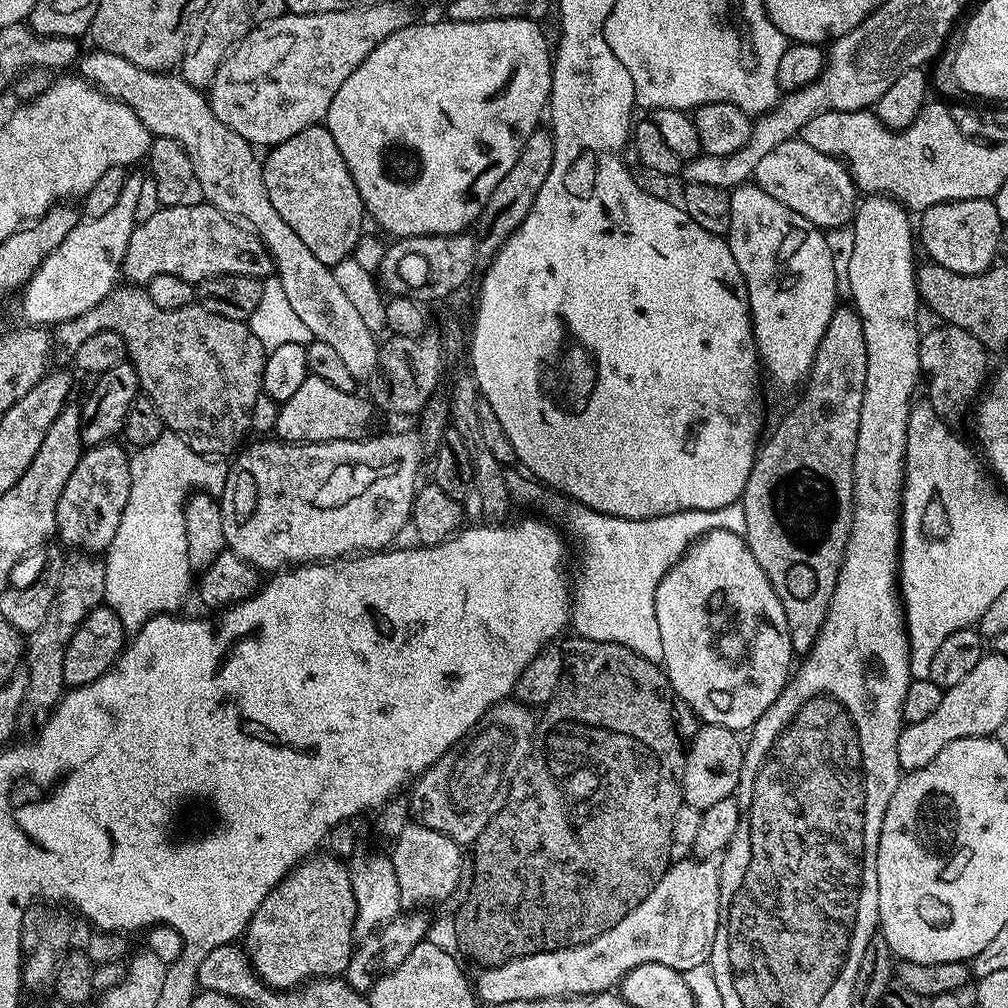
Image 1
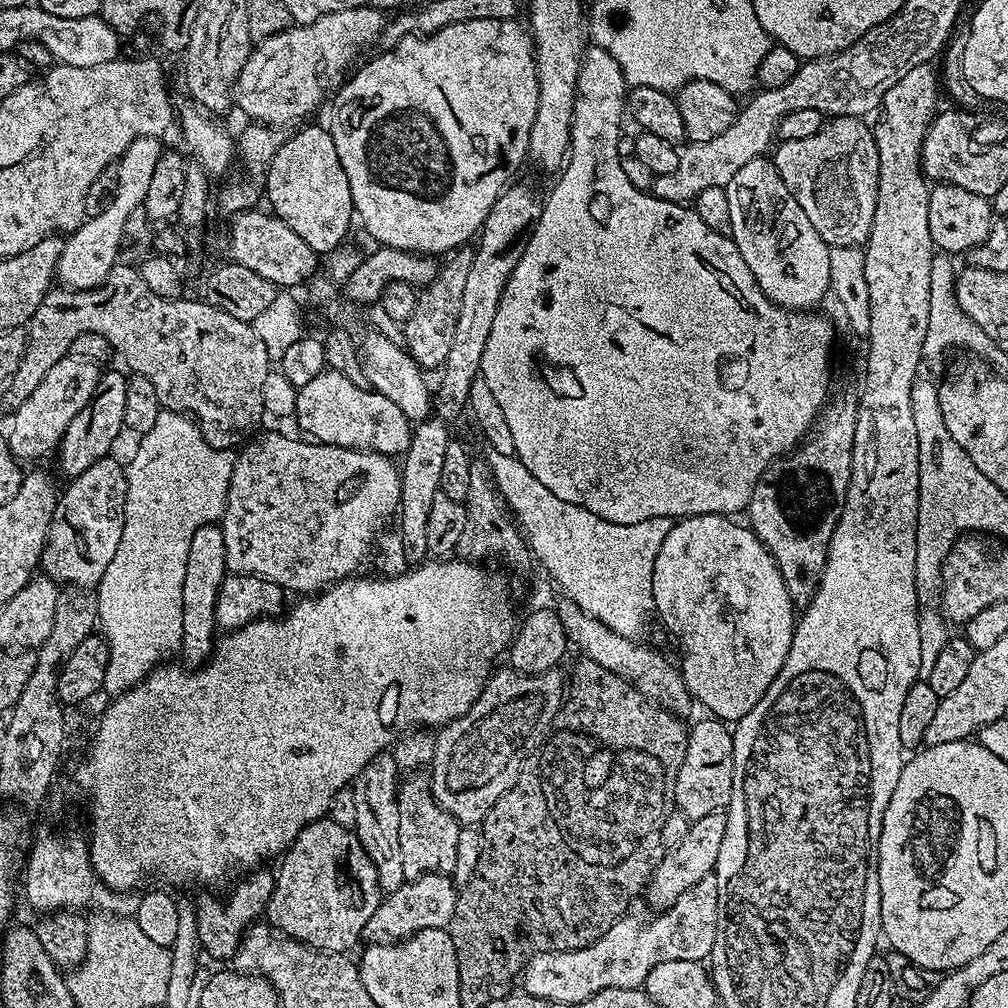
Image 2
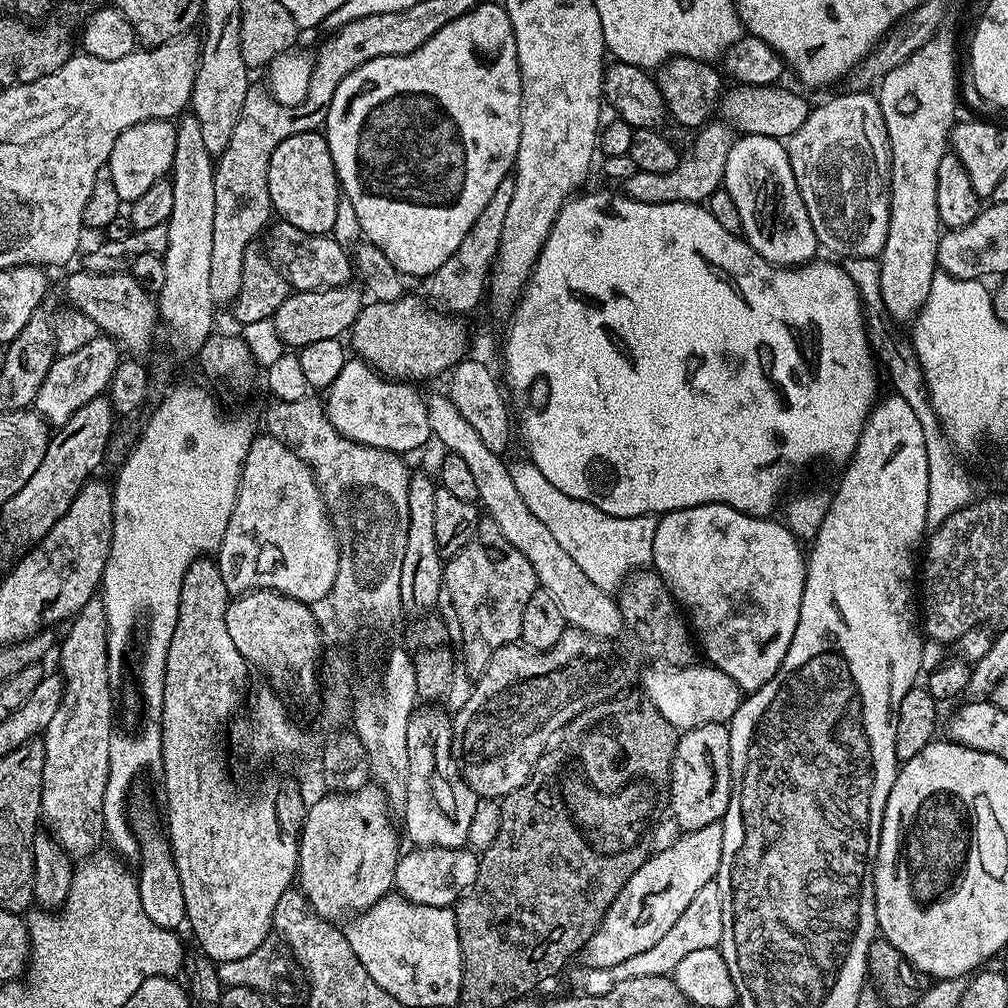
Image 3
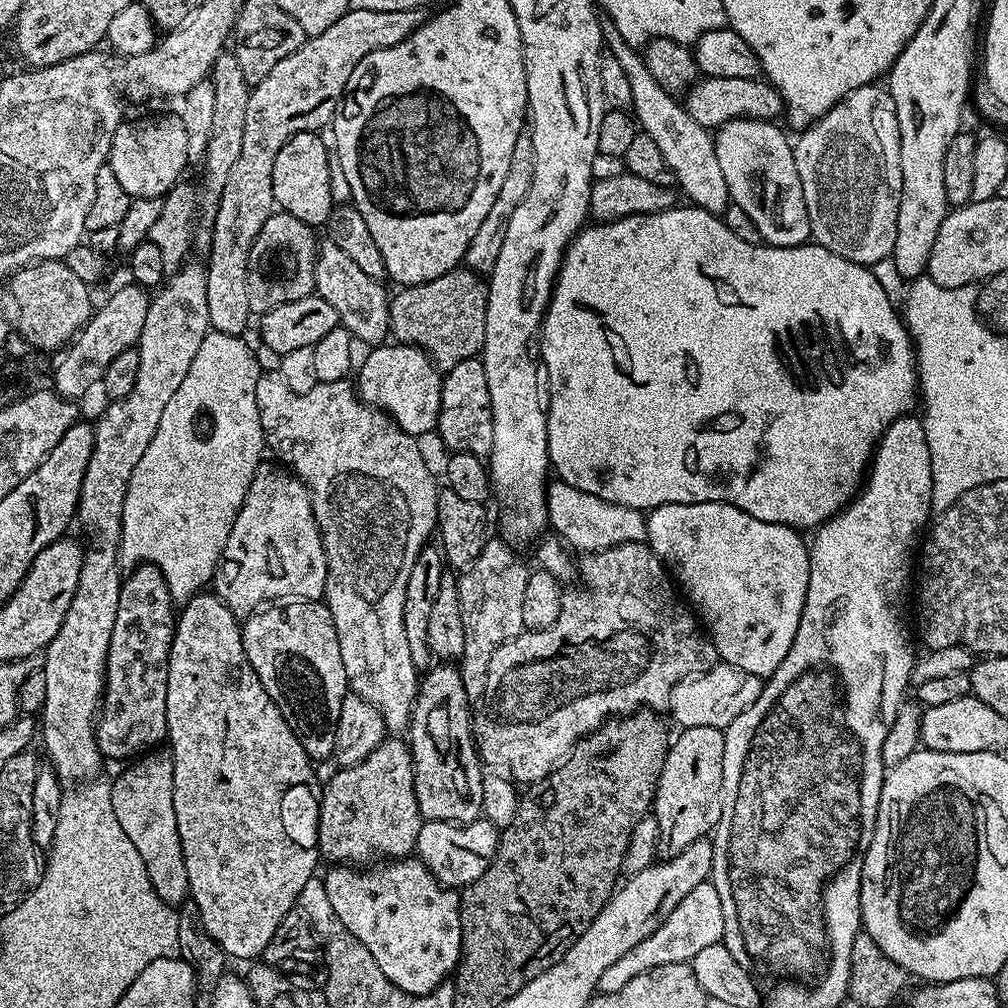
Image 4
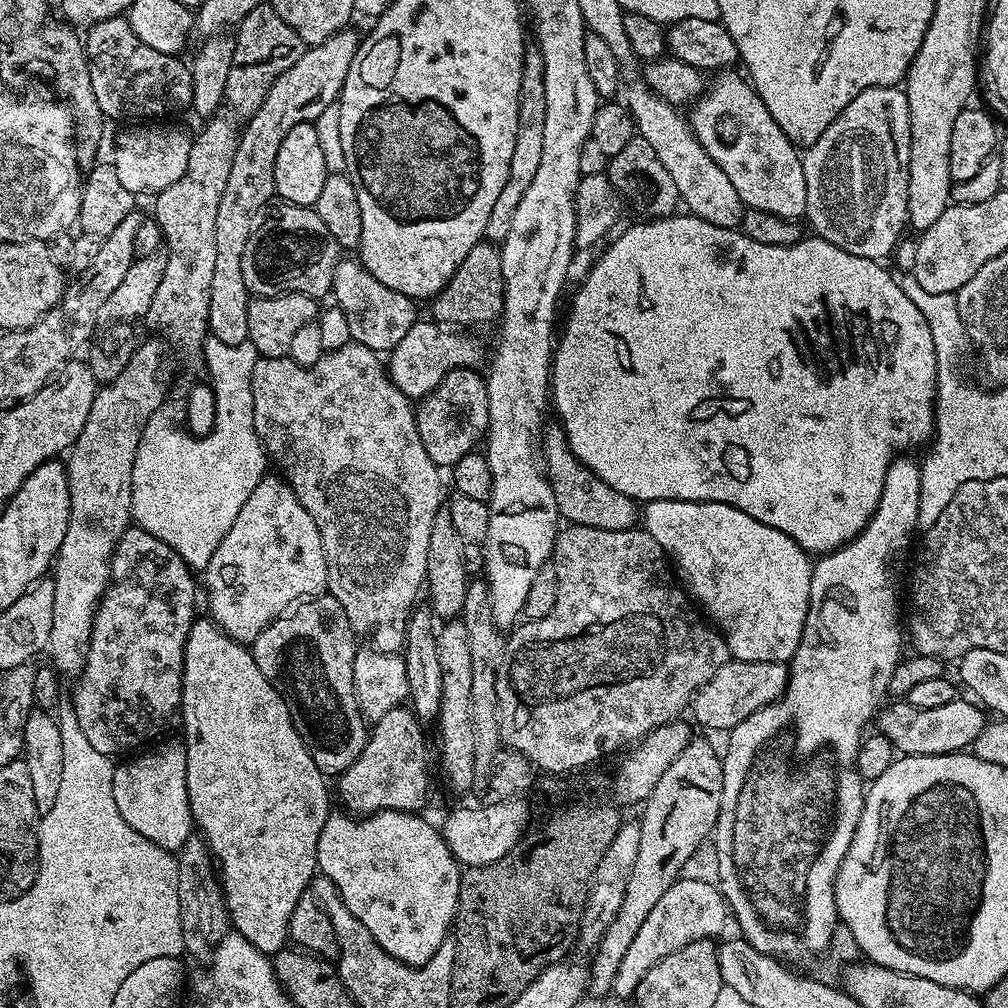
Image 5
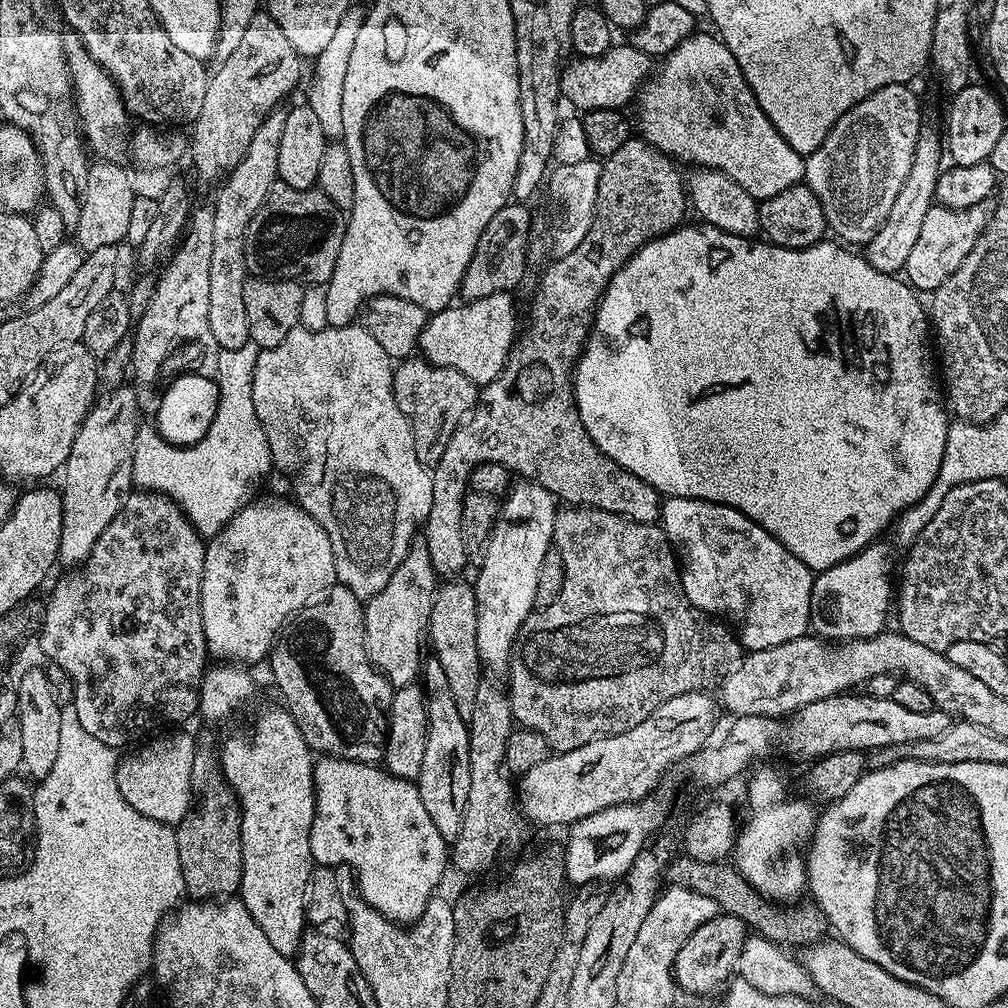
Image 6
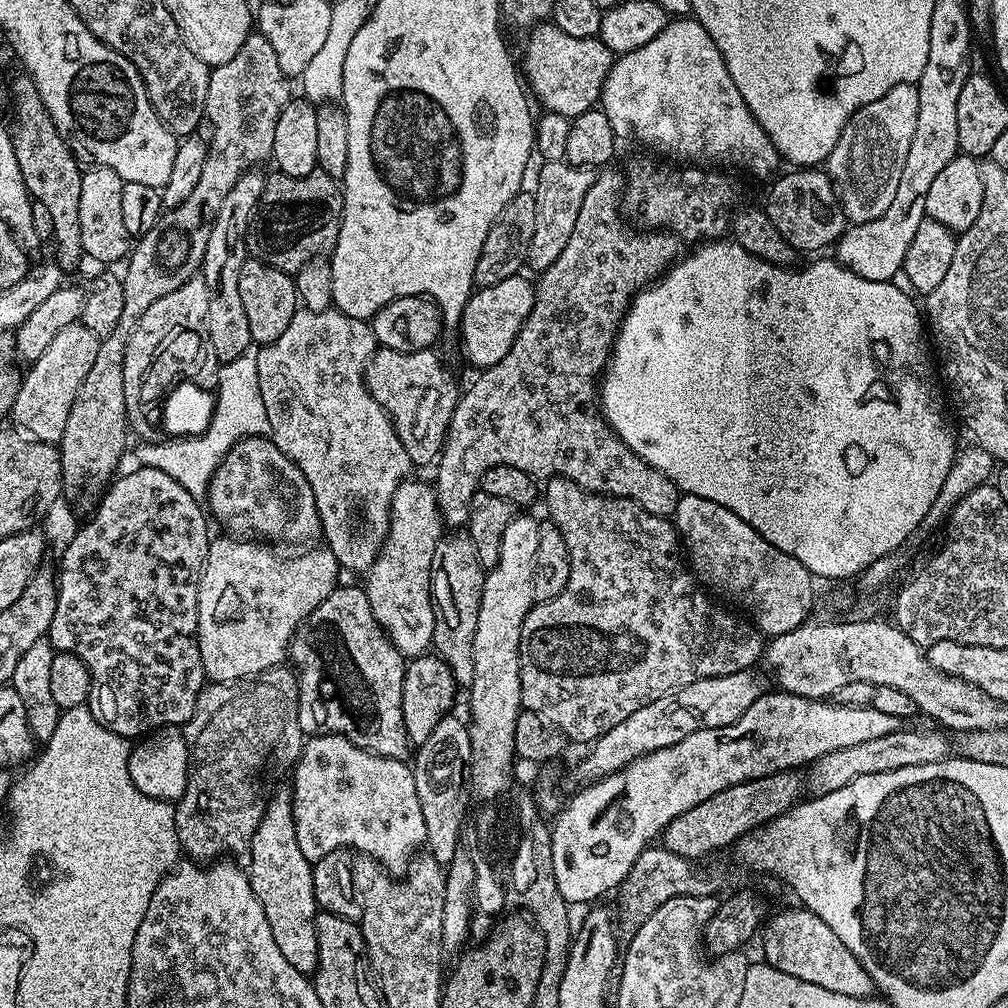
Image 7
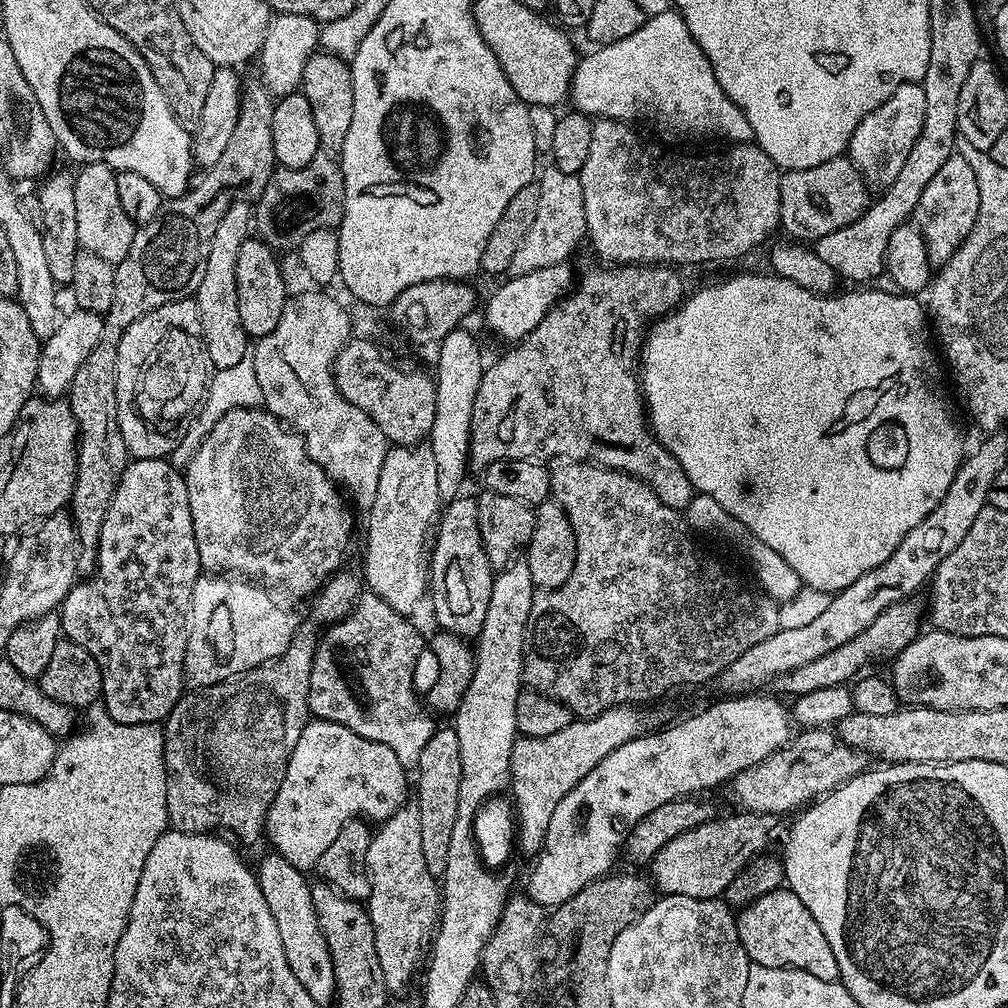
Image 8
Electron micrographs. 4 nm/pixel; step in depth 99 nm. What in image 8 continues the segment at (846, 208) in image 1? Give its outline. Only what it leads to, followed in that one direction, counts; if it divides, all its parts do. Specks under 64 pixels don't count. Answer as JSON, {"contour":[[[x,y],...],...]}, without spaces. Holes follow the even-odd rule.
{"contour":[[[923,83],[903,84],[875,108],[854,130],[846,149],[847,159],[851,160],[869,185],[887,186],[898,178],[906,163],[918,134],[922,130],[922,118],[926,118],[926,90]]]}

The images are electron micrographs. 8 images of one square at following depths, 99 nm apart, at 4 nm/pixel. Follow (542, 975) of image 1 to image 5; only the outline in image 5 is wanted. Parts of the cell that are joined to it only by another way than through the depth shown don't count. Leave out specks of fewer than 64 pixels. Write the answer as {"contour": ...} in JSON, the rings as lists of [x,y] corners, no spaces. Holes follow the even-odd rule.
{"contour":[[[681,878],[658,898],[658,906],[646,914],[646,922],[634,934],[634,942],[626,950],[626,958],[622,958],[622,966],[618,966],[618,974],[614,978],[611,995],[633,997],[638,982],[646,978],[646,974],[666,954],[674,954],[674,950],[682,950],[695,940],[710,940],[719,937],[724,923],[729,923],[730,909],[724,903],[724,895],[720,893],[715,883],[707,884],[704,880],[687,880]]]}

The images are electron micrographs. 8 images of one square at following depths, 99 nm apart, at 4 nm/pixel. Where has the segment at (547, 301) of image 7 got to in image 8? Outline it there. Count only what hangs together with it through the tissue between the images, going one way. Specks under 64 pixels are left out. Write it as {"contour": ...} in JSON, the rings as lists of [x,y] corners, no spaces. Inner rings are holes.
{"contour":[[[622,264],[600,267],[604,268],[592,268],[589,272],[582,273],[581,276],[579,273],[574,290],[562,297],[546,314],[546,318],[542,318],[542,322],[538,322],[537,327],[526,333],[523,340],[515,341],[509,347],[512,349],[505,356],[498,357],[493,364],[491,361],[485,367],[482,380],[478,385],[477,396],[474,398],[473,418],[470,419],[469,457],[471,463],[477,464],[477,469],[482,470],[490,462],[498,462],[502,458],[522,458],[523,460],[547,462],[553,456],[564,456],[567,460],[591,462],[601,468],[613,468],[619,472],[630,474],[641,480],[646,486],[650,486],[650,490],[654,490],[654,494],[658,494],[658,498],[666,506],[686,510],[694,495],[692,483],[690,478],[686,478],[686,470],[682,470],[682,466],[678,466],[678,460],[674,458],[674,454],[670,454],[670,450],[666,450],[666,446],[659,444],[656,435],[652,433],[638,375],[640,349],[644,346],[644,337],[647,336],[648,329],[661,316],[668,315],[673,308],[681,303],[682,297],[685,295],[684,284],[680,281],[679,274],[676,273],[679,271],[666,264]]]}

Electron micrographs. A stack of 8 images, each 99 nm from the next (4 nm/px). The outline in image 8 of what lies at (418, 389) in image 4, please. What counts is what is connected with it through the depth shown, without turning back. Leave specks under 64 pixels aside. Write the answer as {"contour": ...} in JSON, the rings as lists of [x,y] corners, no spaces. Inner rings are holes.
{"contour":[[[565,262],[554,266],[542,266],[542,270],[530,270],[530,274],[521,276],[508,276],[505,284],[500,284],[492,292],[492,297],[488,300],[488,305],[484,308],[484,320],[488,323],[488,328],[496,336],[501,336],[507,342],[523,340],[524,335],[538,326],[542,318],[556,305],[556,303],[567,296],[574,284],[574,272],[572,276],[571,263]]]}

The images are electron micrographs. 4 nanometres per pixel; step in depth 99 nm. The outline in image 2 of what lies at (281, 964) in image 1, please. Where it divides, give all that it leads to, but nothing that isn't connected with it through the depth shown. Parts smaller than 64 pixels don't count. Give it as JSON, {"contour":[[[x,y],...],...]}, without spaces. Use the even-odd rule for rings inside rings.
{"contour":[[[321,818],[308,824],[298,838],[283,853],[280,869],[275,869],[272,897],[266,909],[266,920],[275,931],[283,932],[293,940],[301,940],[312,948],[329,954],[348,954],[356,943],[361,943],[364,927],[378,910],[382,889],[375,868],[356,868],[358,841],[355,831],[343,828],[331,818]]]}

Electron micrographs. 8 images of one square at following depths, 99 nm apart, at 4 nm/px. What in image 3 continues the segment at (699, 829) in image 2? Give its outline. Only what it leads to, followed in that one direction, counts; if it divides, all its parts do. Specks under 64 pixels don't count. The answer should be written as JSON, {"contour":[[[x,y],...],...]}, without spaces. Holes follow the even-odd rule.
{"contour":[[[720,822],[702,826],[702,830],[683,833],[680,839],[674,842],[674,846],[661,852],[652,852],[648,861],[642,866],[638,866],[638,870],[634,870],[634,874],[630,874],[630,878],[626,882],[626,886],[622,886],[618,898],[614,898],[614,902],[606,910],[604,920],[598,926],[598,930],[584,945],[582,957],[584,956],[585,965],[588,968],[613,968],[626,962],[626,958],[634,958],[634,954],[642,954],[642,950],[653,948],[670,931],[670,926],[674,926],[674,922],[678,922],[678,918],[682,918],[686,906],[690,906],[690,902],[694,902],[694,894],[698,894],[698,890],[702,890],[702,886],[715,881],[721,862],[722,823]]]}

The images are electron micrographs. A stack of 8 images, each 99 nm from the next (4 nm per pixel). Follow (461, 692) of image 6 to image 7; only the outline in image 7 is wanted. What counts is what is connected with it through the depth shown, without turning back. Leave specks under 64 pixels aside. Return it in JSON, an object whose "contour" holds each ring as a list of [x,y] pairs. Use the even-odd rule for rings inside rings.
{"contour":[[[456,530],[453,536],[444,534],[434,552],[432,566],[432,604],[436,625],[431,647],[435,655],[450,666],[457,685],[474,682],[474,630],[478,630],[478,606],[482,602],[486,570],[478,562],[474,542],[467,531]]]}

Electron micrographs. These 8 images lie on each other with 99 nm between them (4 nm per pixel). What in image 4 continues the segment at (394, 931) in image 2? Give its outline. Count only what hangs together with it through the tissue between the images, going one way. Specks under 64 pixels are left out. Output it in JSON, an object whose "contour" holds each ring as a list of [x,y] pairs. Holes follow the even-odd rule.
{"contour":[[[483,818],[471,820],[469,824],[451,824],[445,820],[424,820],[418,830],[415,855],[434,873],[441,884],[460,890],[473,884],[490,866],[496,857],[498,829]]]}

